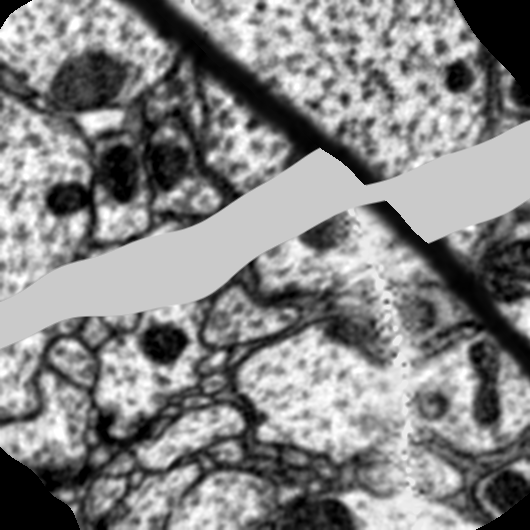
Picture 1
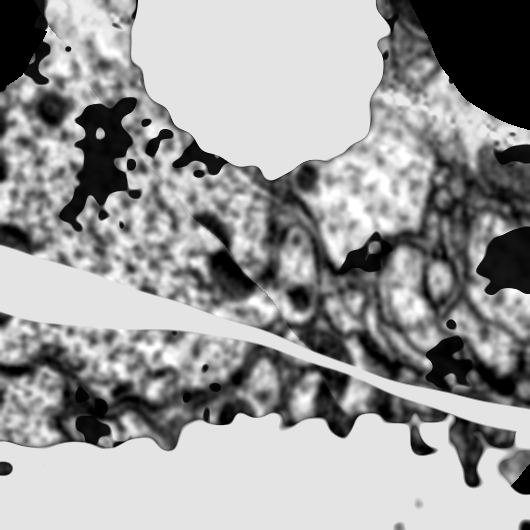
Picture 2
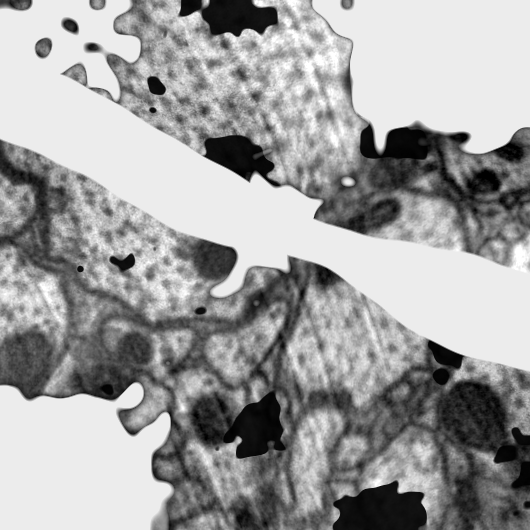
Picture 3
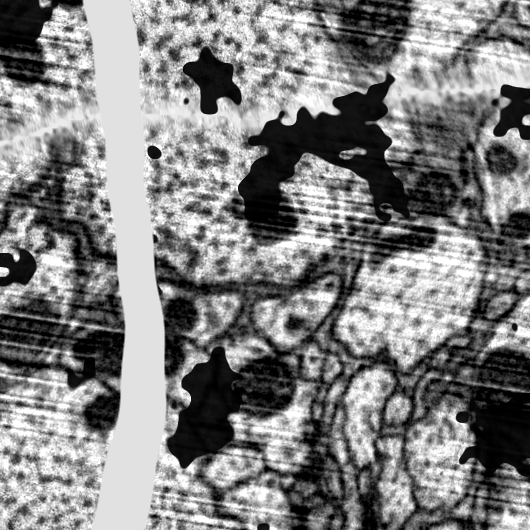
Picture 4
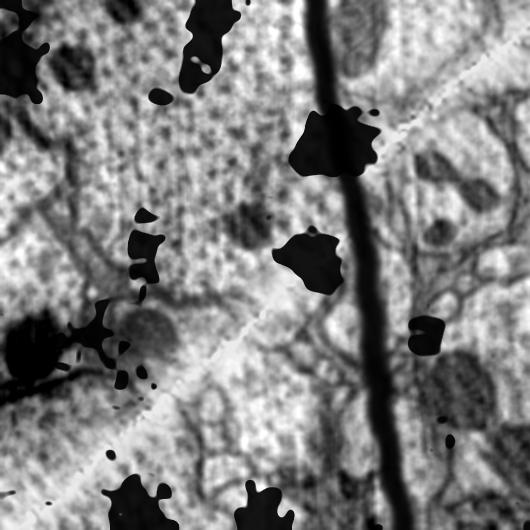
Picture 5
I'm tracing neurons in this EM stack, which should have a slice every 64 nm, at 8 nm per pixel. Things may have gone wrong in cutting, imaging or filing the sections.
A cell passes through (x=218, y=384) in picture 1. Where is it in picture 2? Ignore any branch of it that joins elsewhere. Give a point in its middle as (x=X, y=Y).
(x=354, y=299)

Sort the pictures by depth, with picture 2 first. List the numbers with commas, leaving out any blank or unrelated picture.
2, 4, 3, 1, 5

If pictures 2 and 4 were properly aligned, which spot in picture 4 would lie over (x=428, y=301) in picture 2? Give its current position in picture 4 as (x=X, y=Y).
(x=378, y=416)

